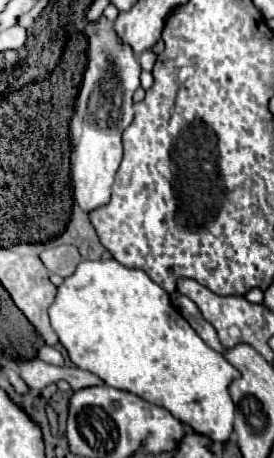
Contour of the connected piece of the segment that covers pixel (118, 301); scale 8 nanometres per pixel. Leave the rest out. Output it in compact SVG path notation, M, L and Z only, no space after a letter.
M115 259L81 261L77 271L59 285L57 297L49 307L49 317L61 345L79 369L99 375L109 387L135 393L149 403L165 407L173 417L189 423L197 433L211 441L229 441L235 407L227 387L239 377L239 371L193 331L193 327L173 307L169 295L151 281L147 273L129 269Z

